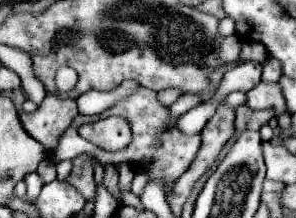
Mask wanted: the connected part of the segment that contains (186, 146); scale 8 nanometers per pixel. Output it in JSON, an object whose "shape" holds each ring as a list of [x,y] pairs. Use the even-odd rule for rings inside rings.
{"shape":[[[139,87],[139,91],[135,95],[131,95],[129,99],[125,99],[121,103],[117,103],[115,107],[103,111],[101,115],[91,115],[91,117],[77,115],[73,119],[71,127],[59,137],[59,143],[51,151],[49,159],[51,161],[63,161],[63,159],[75,159],[75,155],[81,155],[81,153],[89,153],[95,159],[99,159],[103,165],[121,165],[121,163],[127,163],[127,165],[131,165],[135,169],[135,173],[147,173],[151,181],[159,181],[163,185],[165,195],[171,195],[173,183],[189,169],[189,165],[193,163],[199,147],[201,147],[201,135],[185,135],[183,131],[179,131],[177,129],[177,117],[171,117],[169,107],[165,107],[165,105],[161,105],[157,101],[155,91]],[[111,115],[125,117],[127,123],[129,123],[129,127],[131,127],[131,131],[133,131],[131,145],[127,149],[123,149],[123,151],[117,151],[117,153],[99,149],[93,143],[85,141],[77,133],[79,125],[95,122],[101,119],[101,117],[111,117]]]}

